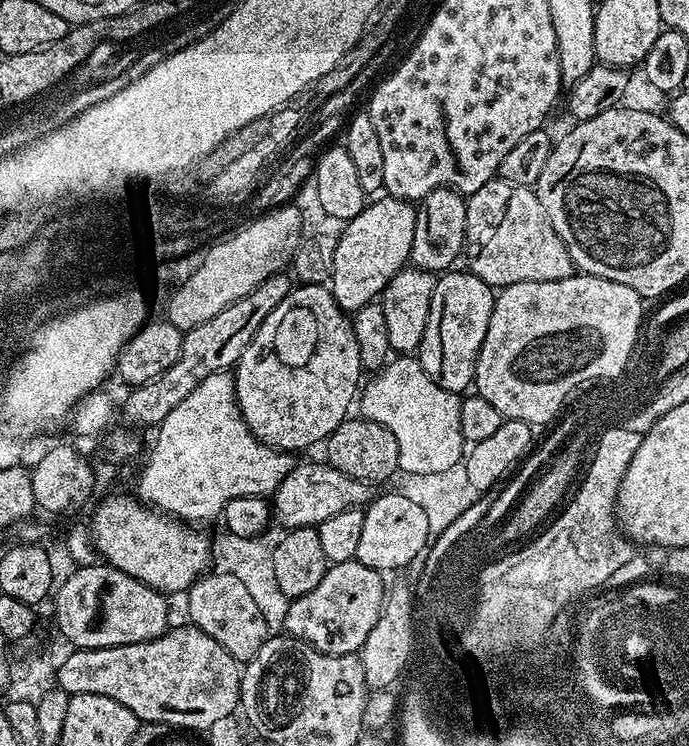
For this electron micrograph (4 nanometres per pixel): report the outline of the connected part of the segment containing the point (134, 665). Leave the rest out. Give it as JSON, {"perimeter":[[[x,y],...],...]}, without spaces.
{"perimeter":[[[195,626],[187,627],[169,627],[167,632],[163,632],[158,638],[148,640],[147,642],[134,642],[133,644],[110,646],[109,648],[77,648],[65,660],[63,666],[60,666],[55,683],[57,687],[66,690],[74,696],[78,694],[102,694],[106,698],[114,698],[114,702],[122,702],[122,706],[126,706],[126,710],[130,710],[136,716],[137,721],[140,722],[166,723],[173,729],[203,728],[203,730],[209,730],[219,719],[226,719],[237,711],[240,703],[240,677],[242,675],[242,668],[230,653],[222,650],[222,646],[218,646],[218,642],[214,642],[214,638],[210,638],[210,634],[206,634],[202,629]]]}

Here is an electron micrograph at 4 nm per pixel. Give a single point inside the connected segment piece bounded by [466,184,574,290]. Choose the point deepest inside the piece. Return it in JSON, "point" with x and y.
{"point":[523,247]}

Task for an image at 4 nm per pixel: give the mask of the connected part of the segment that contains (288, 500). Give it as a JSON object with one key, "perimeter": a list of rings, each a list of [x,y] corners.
{"perimeter":[[[321,462],[321,464],[297,463],[275,490],[274,520],[275,523],[280,523],[281,529],[284,530],[315,528],[316,525],[326,522],[326,518],[334,514],[342,514],[342,510],[364,508],[373,499],[373,496],[373,489],[369,485],[342,474],[342,470],[333,468],[327,462]]]}

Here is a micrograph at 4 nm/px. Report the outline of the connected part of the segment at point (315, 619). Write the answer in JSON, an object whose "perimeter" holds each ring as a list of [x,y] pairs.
{"perimeter":[[[355,559],[331,565],[322,582],[318,582],[318,586],[310,590],[310,594],[297,596],[289,603],[292,605],[284,616],[283,631],[289,636],[296,637],[297,640],[305,640],[310,646],[326,654],[350,656],[359,653],[360,647],[366,642],[366,634],[374,630],[378,618],[384,613],[386,599],[384,580],[385,577],[381,573],[375,572],[370,566],[362,566]]]}

